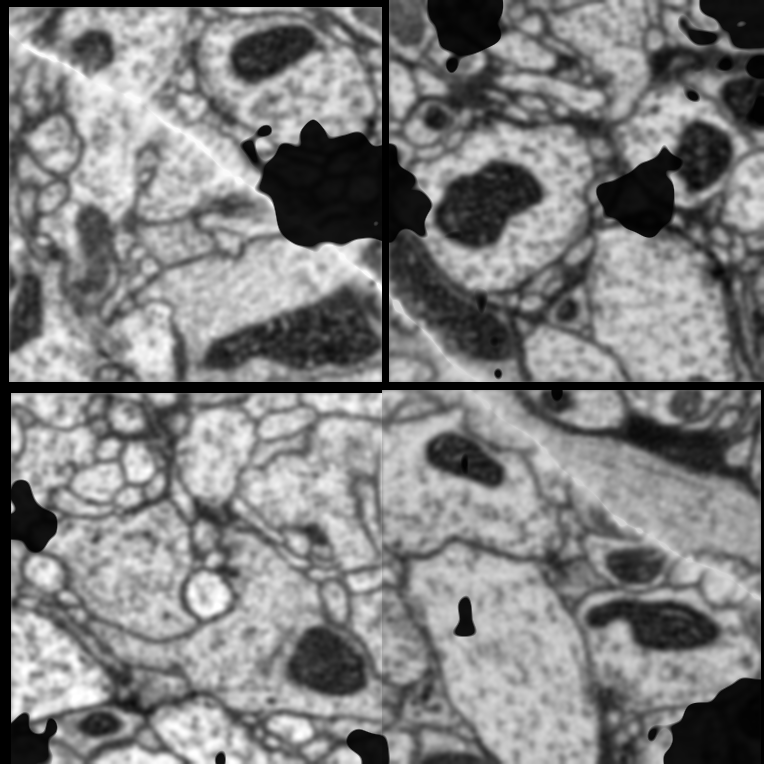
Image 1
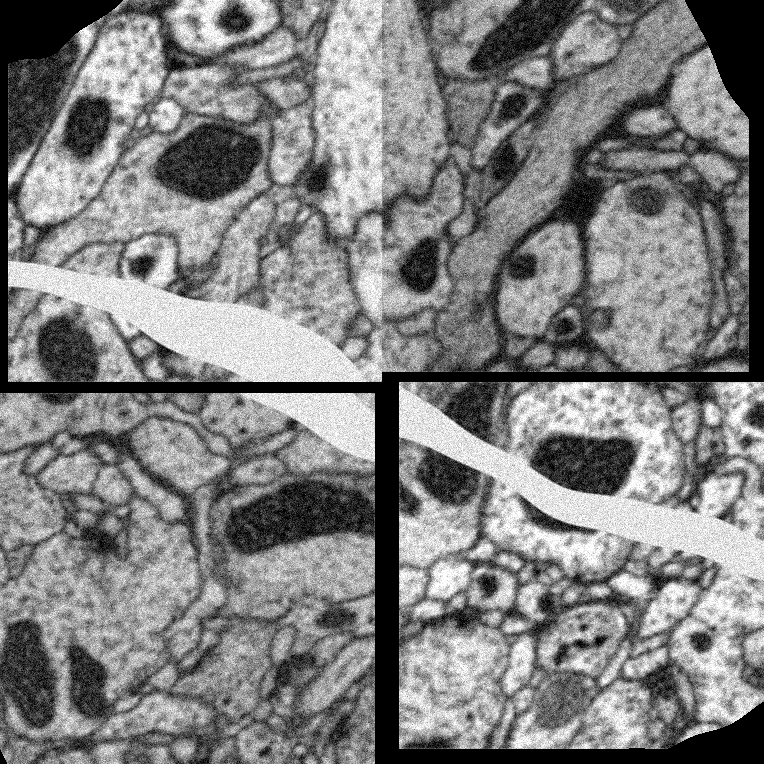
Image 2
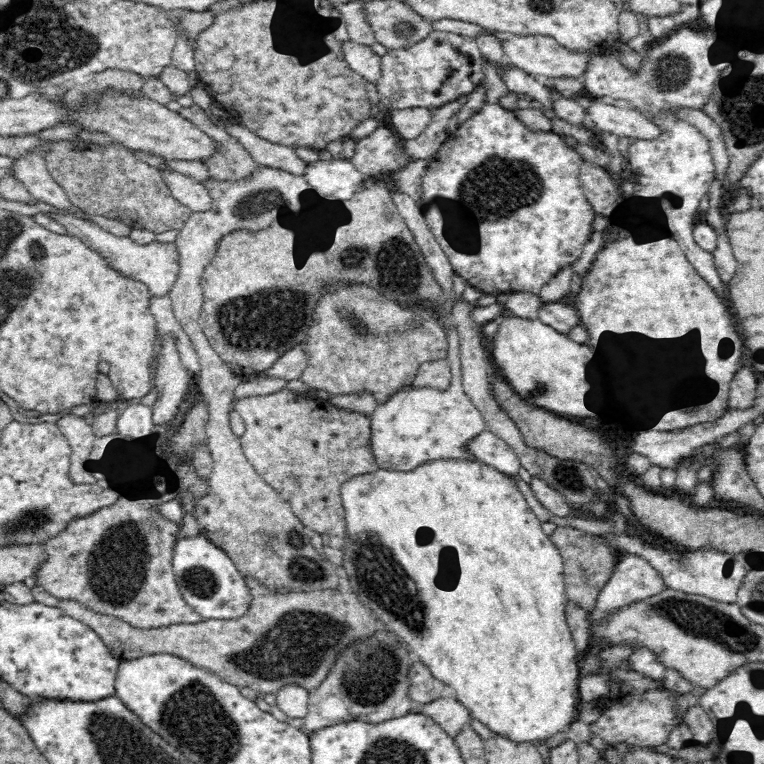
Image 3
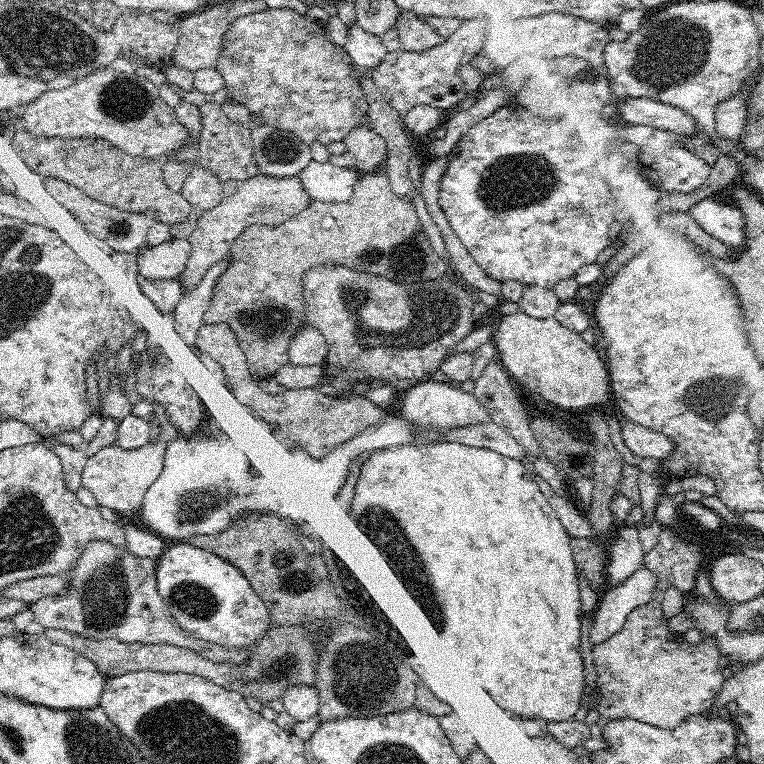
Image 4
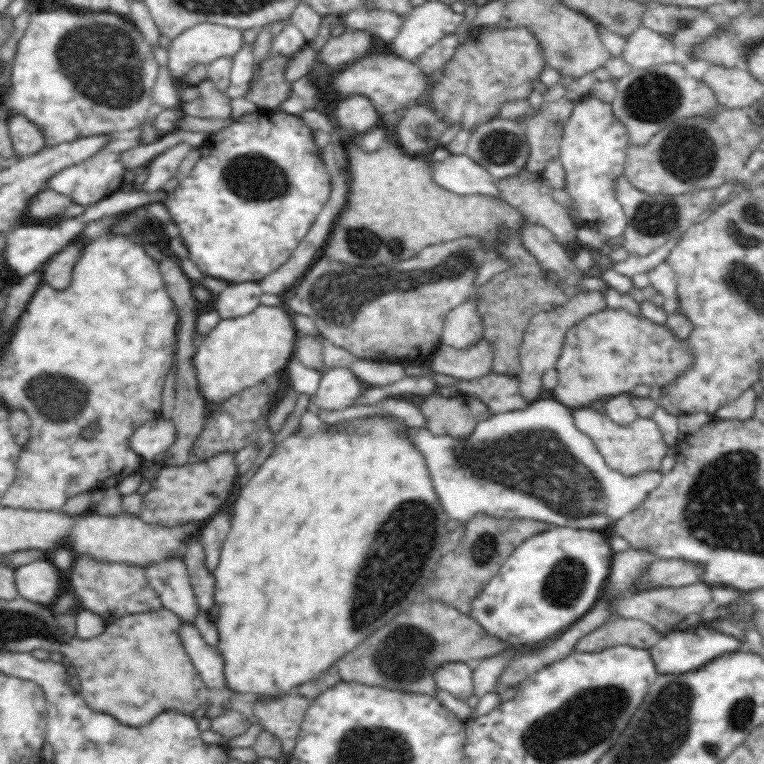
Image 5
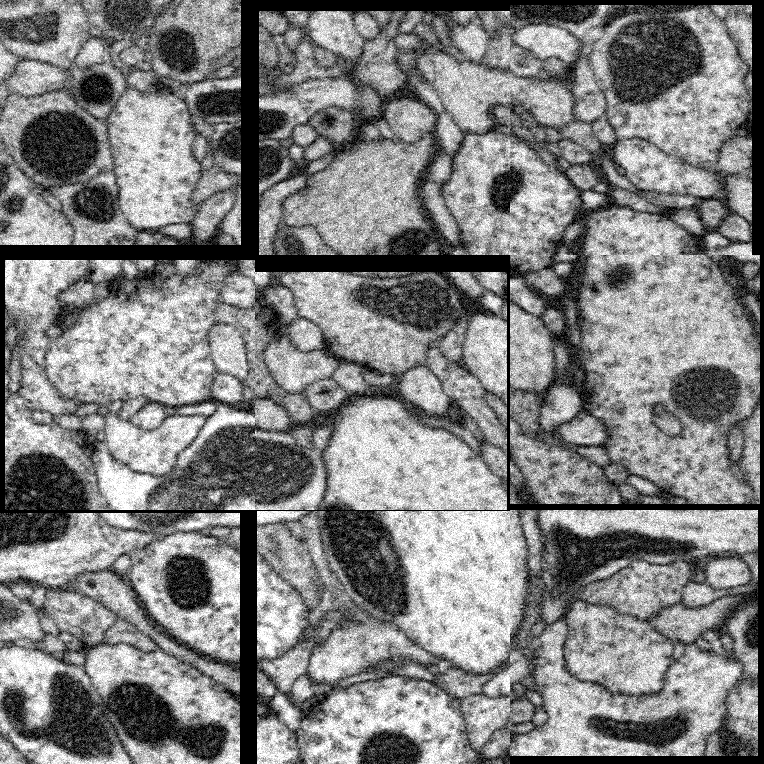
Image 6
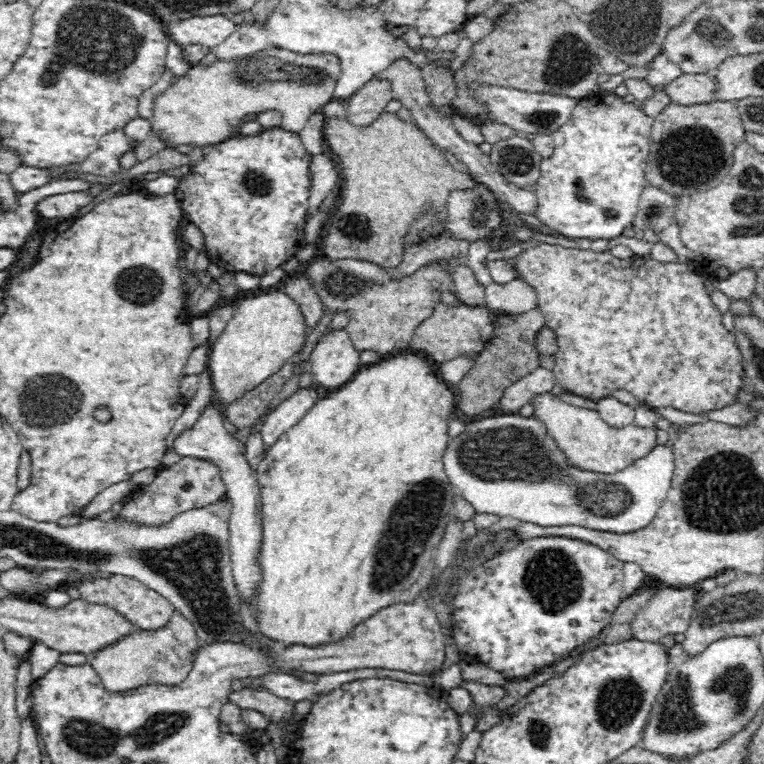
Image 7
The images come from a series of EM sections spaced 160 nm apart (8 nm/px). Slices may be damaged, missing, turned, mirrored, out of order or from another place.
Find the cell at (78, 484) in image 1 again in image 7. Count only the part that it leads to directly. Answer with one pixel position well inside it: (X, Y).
(587, 444)

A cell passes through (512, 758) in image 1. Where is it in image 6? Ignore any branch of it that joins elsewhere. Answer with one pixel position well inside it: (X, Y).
(422, 524)

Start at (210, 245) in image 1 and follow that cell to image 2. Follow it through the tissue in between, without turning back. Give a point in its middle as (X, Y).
(228, 677)

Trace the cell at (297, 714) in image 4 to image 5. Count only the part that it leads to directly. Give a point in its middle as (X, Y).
(456, 678)

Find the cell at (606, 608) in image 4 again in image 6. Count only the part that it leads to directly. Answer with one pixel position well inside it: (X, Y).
(511, 668)

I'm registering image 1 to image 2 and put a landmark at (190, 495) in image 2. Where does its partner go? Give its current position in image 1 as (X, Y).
(208, 403)

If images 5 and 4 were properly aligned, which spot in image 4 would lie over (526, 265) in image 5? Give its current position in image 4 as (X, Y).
(245, 271)

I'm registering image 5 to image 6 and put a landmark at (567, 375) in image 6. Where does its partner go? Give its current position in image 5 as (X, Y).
(191, 381)

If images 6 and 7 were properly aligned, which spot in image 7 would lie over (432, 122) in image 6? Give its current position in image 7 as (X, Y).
(335, 112)

